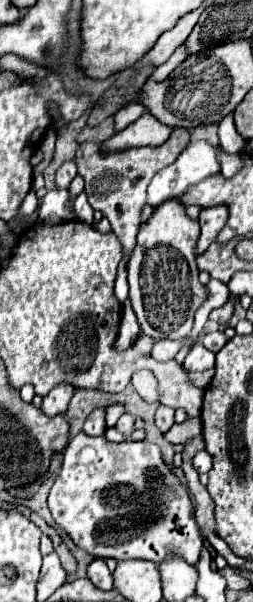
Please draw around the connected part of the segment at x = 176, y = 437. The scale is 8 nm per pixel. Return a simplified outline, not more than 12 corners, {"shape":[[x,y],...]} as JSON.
{"shape":[[199,420],[175,424],[163,436],[171,444],[183,444],[201,434]]}

